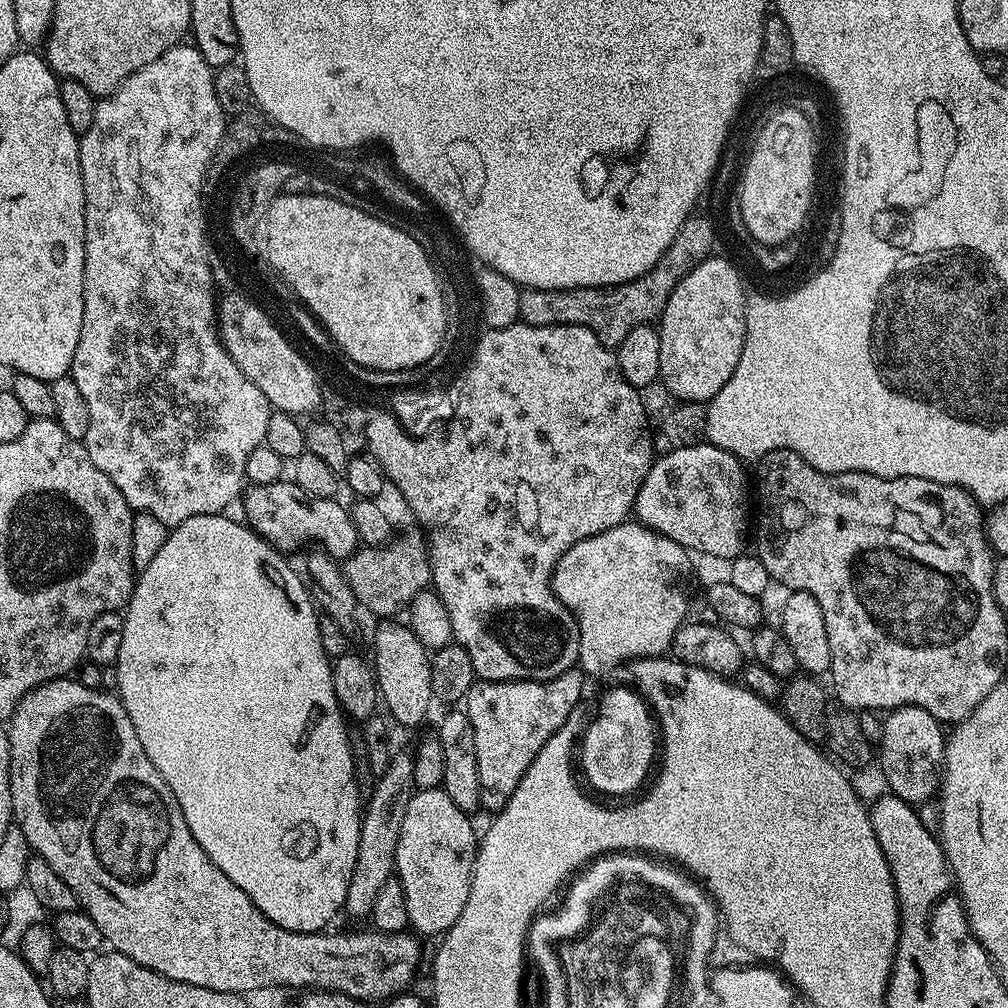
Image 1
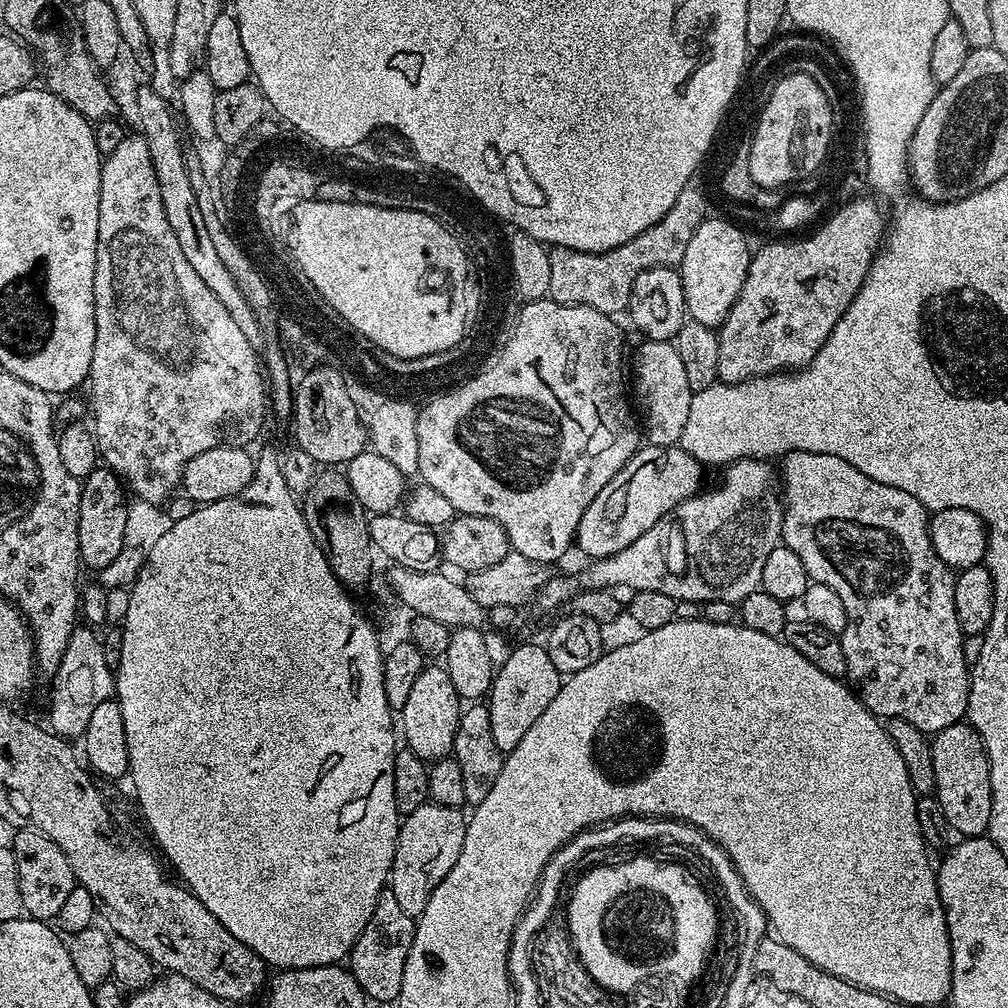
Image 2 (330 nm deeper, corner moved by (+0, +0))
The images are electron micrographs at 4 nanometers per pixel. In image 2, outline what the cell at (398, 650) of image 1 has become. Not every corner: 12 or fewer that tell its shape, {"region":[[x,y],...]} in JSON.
{"region":[[425,666],[398,720],[407,751],[451,753],[462,701],[442,666]]}

